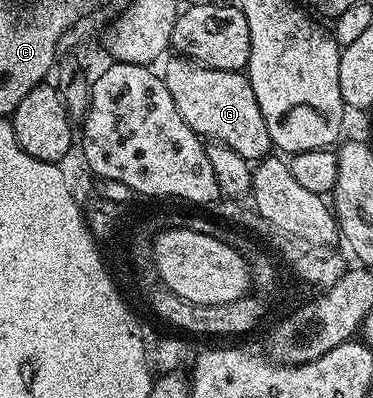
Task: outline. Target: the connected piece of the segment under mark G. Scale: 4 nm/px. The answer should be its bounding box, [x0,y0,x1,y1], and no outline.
[162,54,274,162]

